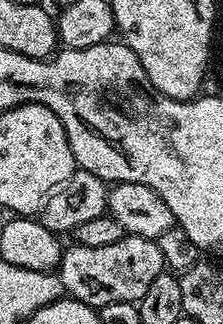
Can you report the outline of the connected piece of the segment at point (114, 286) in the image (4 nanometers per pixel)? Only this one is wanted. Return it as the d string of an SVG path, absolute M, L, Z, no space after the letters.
M128 235L120 243L108 247L84 247L74 243L63 252L62 262L56 274L63 283L65 292L73 300L101 307L108 303L132 301L137 303L148 291L152 279L164 272L164 262L157 240Z

